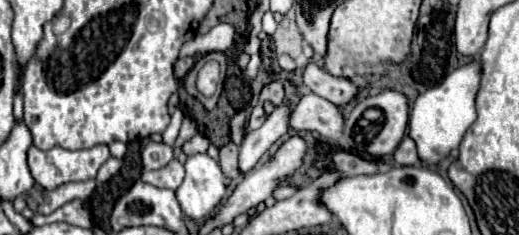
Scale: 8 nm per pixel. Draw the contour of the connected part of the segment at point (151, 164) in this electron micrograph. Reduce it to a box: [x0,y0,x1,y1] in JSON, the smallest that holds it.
[141,142,173,170]

